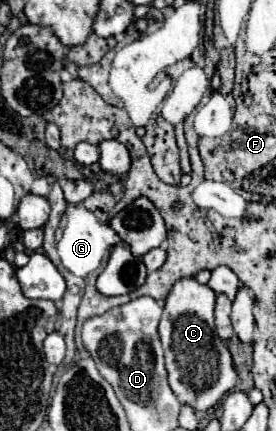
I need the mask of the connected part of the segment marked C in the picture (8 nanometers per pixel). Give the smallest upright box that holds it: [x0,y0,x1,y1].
[159,279,237,411]

